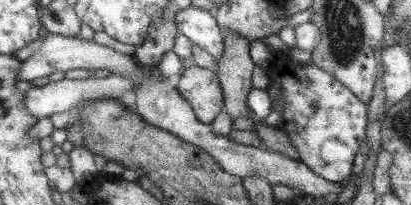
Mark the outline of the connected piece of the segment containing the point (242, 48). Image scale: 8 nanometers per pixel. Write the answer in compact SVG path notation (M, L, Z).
M222 30L223 52L217 58L220 86L224 93L224 110L231 118L248 117L247 96L251 92L250 76L254 70L249 57L247 38L229 30Z

